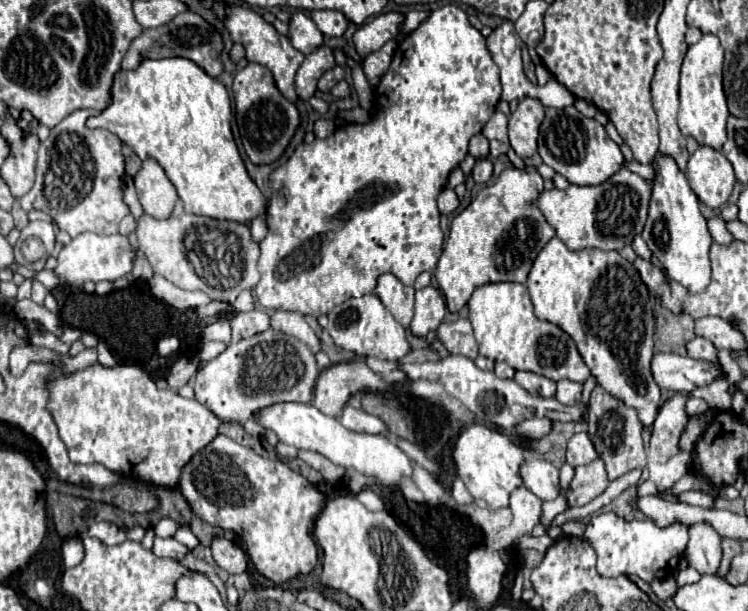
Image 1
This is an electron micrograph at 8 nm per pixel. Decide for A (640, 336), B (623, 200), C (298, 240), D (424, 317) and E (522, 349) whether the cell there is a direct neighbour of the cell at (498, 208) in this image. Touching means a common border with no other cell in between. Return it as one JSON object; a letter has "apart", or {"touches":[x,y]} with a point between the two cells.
{"A":{"touches":[536,256]},"B":{"touches":[542,213]},"C":{"touches":[441,253]},"D":{"touches":[441,296]},"E":{"touches":[492,283]}}

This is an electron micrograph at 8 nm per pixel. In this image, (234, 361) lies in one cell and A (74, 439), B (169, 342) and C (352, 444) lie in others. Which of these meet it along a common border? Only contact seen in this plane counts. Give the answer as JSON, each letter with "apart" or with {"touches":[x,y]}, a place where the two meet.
{"A":{"touches":[208,409]},"B":"apart","C":{"touches":[280,402]}}

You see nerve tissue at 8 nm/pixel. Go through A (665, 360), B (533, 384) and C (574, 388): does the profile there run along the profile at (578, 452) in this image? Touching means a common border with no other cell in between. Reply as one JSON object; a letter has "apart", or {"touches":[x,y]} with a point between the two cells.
{"A":"apart","B":"apart","C":"apart"}

